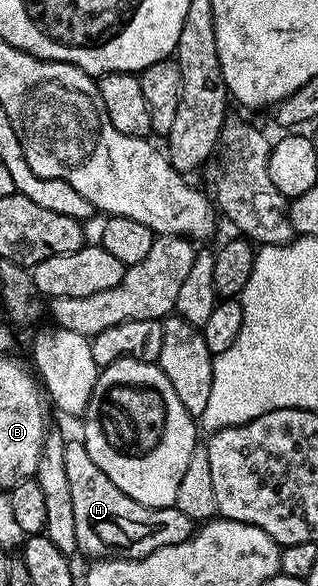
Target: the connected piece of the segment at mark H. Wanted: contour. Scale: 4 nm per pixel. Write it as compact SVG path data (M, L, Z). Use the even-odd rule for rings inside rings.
M66 441L63 448L63 461L67 472L67 481L71 488L71 504L75 511L75 540L77 549L82 555L90 554L90 559L93 560L142 558L159 548L187 540L193 533L195 529L193 519L183 516L183 512L179 512L176 506L147 508L143 504L139 504L139 500L131 500L131 496L127 496L127 492L115 488L115 484L111 484L111 480L107 480L107 476L99 468L99 464L95 464L95 460L91 460L84 441Z

